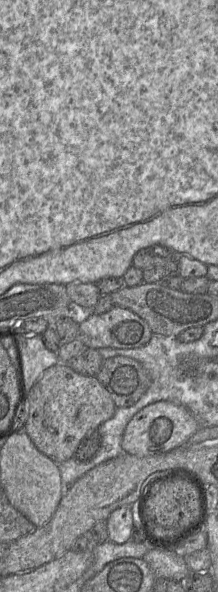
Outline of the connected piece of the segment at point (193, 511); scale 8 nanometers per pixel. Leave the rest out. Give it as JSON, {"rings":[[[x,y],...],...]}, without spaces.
{"rings":[[[174,479],[156,484],[144,506],[147,526],[152,534],[167,540],[176,540],[196,525],[202,516],[197,488],[189,481]]]}

